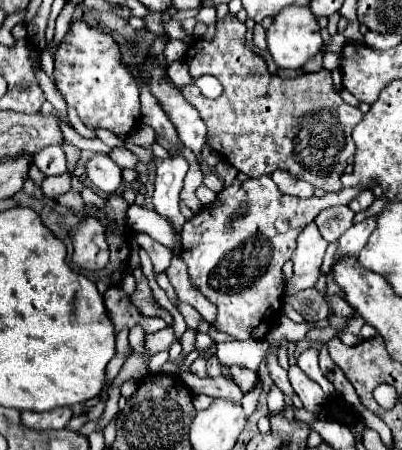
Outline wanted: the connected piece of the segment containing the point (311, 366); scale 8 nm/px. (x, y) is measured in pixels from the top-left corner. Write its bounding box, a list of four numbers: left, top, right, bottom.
[297,349,335,397]

